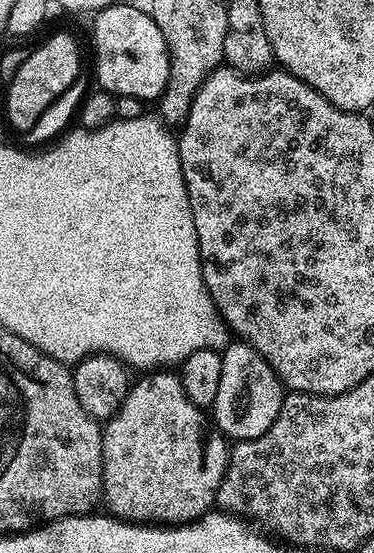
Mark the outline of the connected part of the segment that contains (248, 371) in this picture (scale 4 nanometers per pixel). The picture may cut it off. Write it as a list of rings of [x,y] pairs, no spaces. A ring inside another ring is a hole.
[[[233,340],[220,353],[221,378],[218,380],[217,397],[210,406],[210,417],[215,428],[229,442],[258,439],[278,419],[284,405],[286,390],[278,375],[245,341]]]

